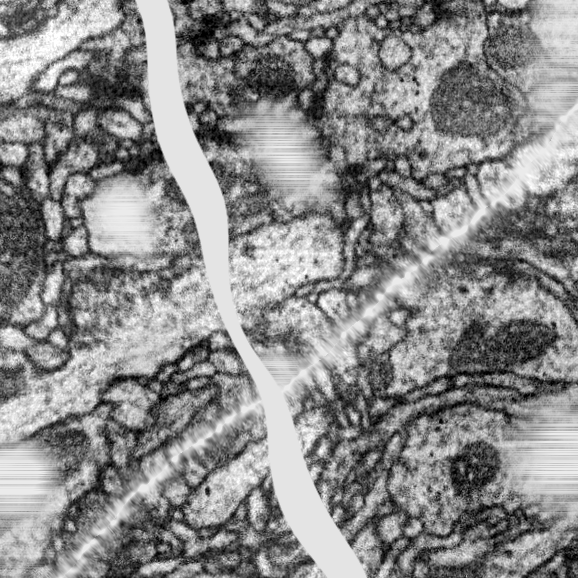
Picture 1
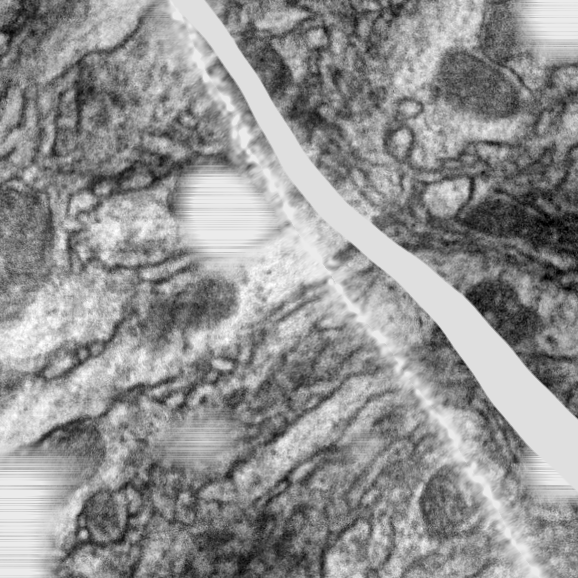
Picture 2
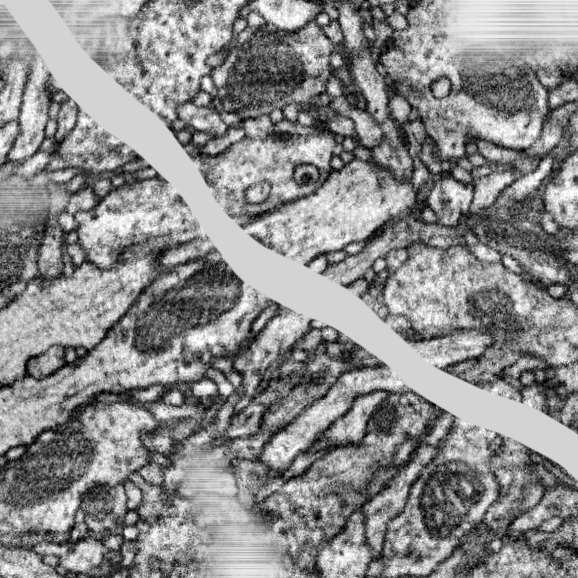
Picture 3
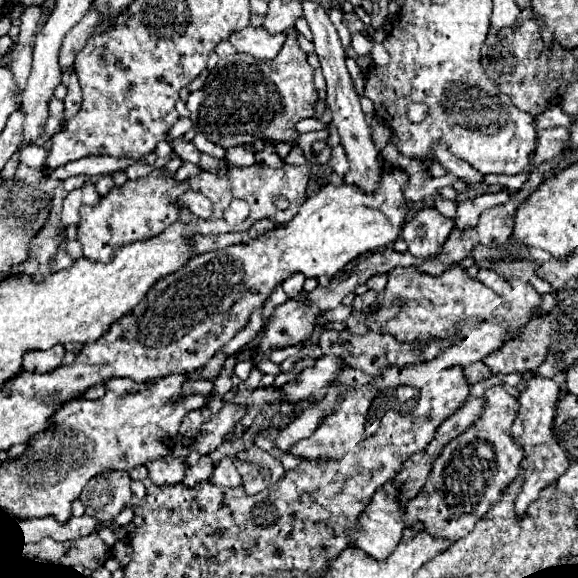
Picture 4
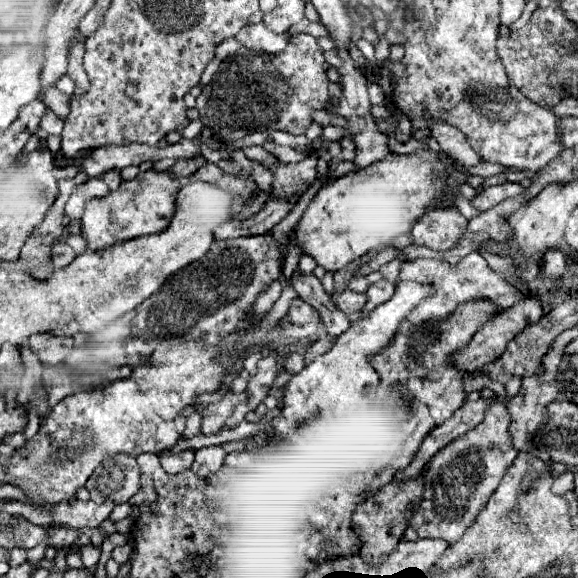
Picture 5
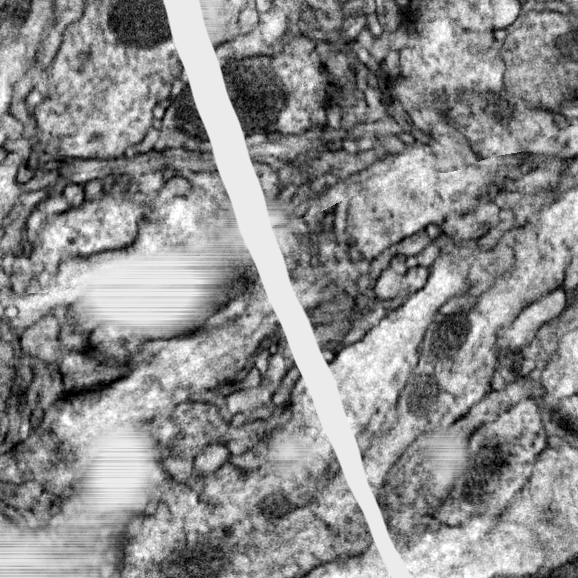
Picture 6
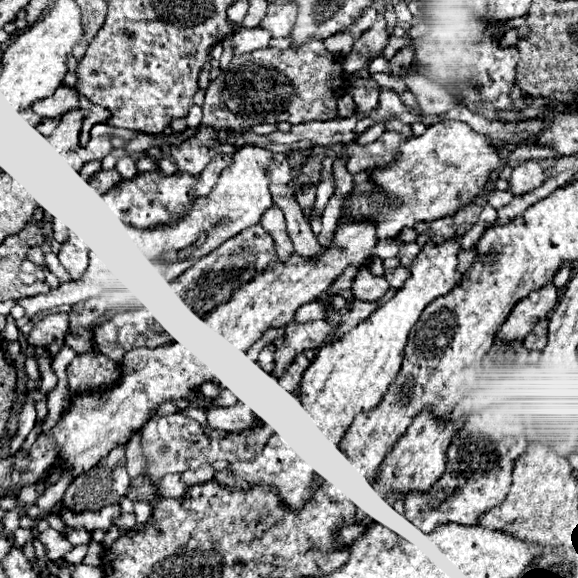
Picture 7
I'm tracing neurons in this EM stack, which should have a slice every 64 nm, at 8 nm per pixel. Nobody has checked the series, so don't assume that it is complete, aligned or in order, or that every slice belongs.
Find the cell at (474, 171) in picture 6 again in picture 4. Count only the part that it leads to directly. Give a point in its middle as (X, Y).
(188, 316)

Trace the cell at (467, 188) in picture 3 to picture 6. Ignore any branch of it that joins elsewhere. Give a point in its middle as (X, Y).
(464, 227)

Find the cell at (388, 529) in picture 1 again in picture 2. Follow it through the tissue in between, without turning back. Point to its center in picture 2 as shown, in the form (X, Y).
(380, 545)

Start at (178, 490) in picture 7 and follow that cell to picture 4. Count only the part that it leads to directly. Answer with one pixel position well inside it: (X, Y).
(165, 471)

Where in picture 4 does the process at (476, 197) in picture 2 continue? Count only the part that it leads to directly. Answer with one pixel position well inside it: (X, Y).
(467, 216)

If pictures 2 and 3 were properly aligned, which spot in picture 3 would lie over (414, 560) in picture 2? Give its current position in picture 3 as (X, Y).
(412, 557)

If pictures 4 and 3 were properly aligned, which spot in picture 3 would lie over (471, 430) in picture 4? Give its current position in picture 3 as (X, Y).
(451, 452)

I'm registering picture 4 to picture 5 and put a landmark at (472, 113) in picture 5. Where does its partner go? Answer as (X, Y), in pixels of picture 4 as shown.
(463, 122)

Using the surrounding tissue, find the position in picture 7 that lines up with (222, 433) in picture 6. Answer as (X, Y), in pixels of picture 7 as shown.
(203, 447)

